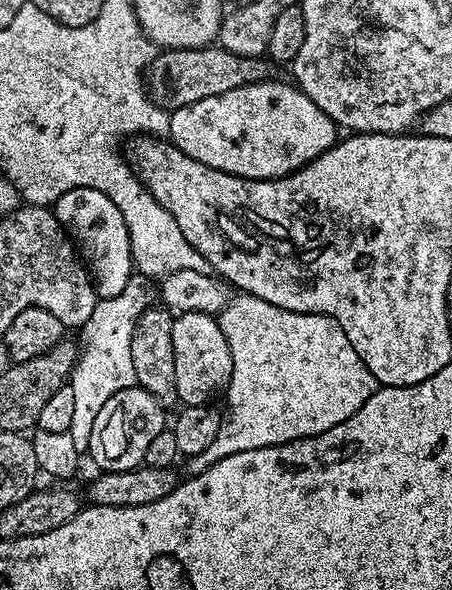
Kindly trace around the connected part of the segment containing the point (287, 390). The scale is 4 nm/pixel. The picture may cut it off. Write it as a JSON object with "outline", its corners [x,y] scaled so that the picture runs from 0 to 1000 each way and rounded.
{"outline":[[[544,497],[522,502],[480,536],[515,605],[515,639],[498,664],[502,697],[498,690],[498,708],[480,741],[471,741],[471,754],[462,754],[454,768],[425,771],[412,780],[423,802],[469,792],[515,768],[542,768],[542,761],[611,758],[719,734],[719,727],[737,727],[737,720],[754,720],[754,714],[781,707],[781,700],[790,700],[790,693],[799,693],[834,659],[825,632],[816,632],[808,612],[790,605],[790,592],[772,585],[772,571],[763,571],[763,558],[754,558],[746,544],[723,534],[622,524],[613,517],[595,517],[595,510],[577,510],[577,503]]]}

